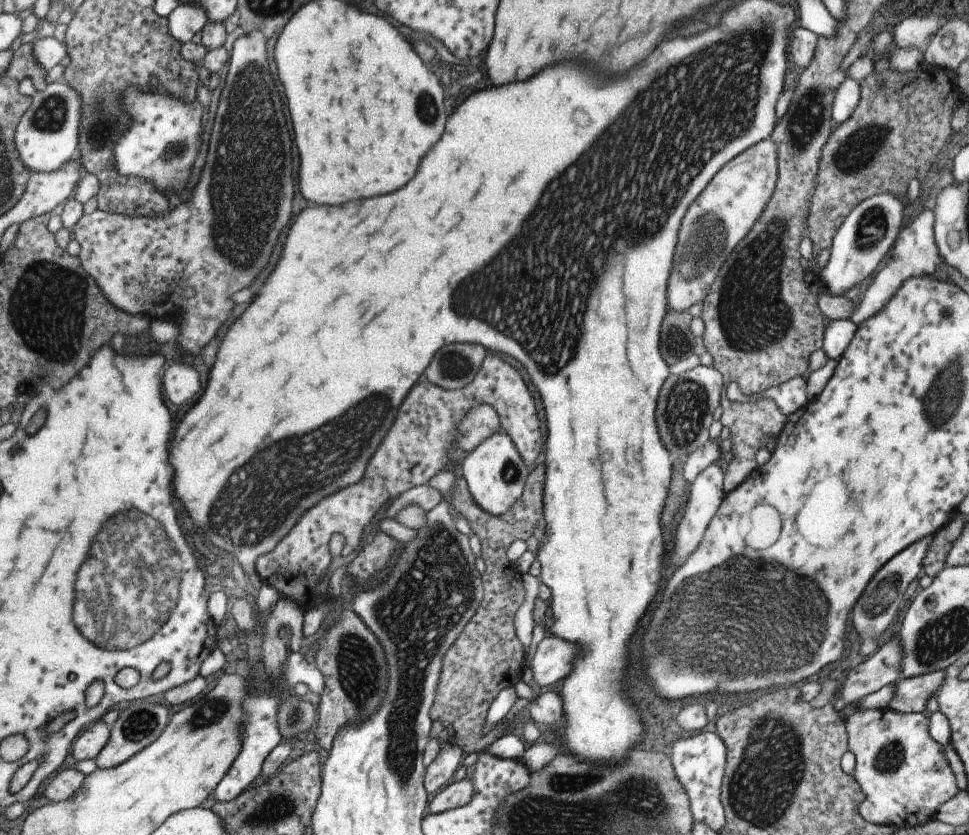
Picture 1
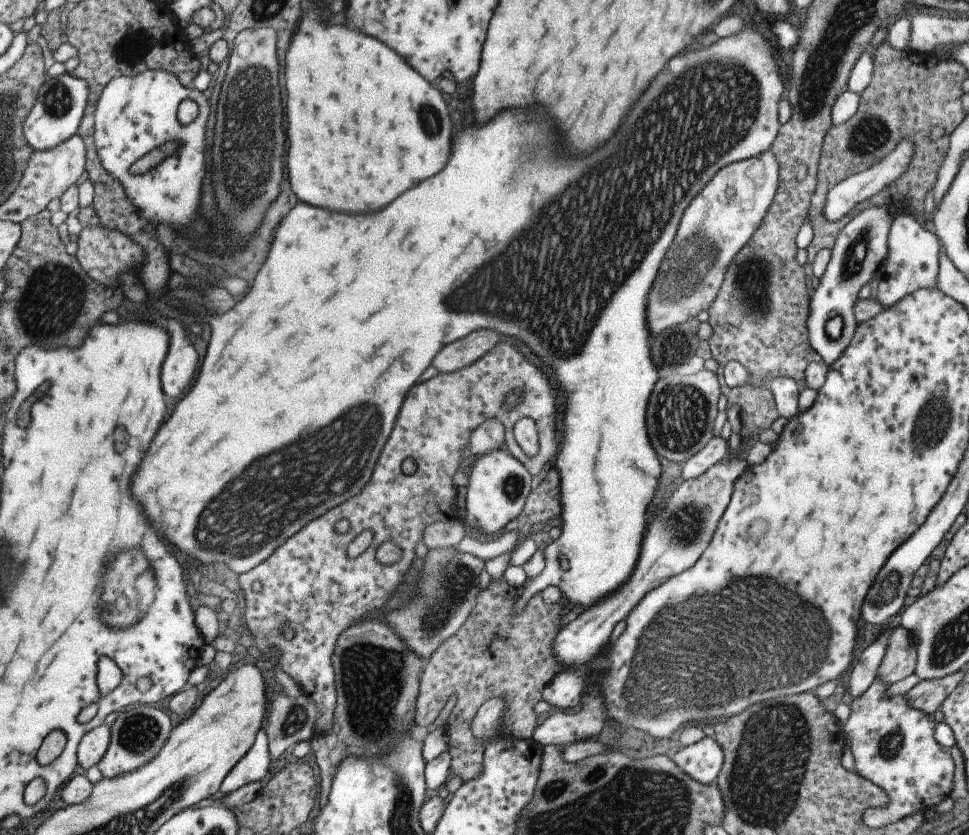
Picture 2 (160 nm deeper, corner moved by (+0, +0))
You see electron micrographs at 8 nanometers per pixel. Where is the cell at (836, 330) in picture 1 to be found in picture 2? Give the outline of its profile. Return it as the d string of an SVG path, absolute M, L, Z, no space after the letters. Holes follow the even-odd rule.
M885 207L856 209L829 249L830 257L813 288L806 318L809 346L826 365L833 364L851 342L857 326L853 317L853 304L858 299L858 290L871 280L885 258L887 235L893 218L894 215Z

